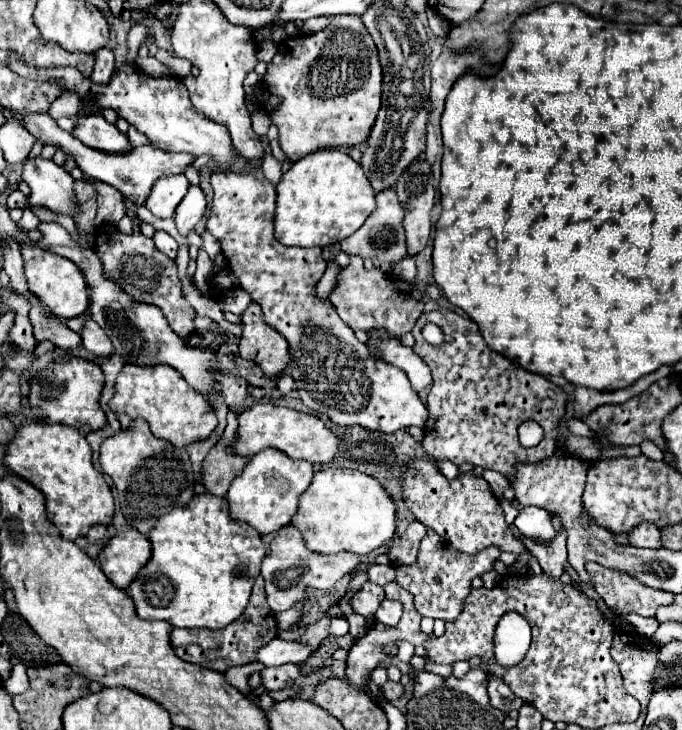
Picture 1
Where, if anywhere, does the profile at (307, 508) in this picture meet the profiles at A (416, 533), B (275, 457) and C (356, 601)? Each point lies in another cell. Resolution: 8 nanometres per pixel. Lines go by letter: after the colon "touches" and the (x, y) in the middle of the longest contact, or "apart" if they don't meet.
A: touches (391, 539)
B: touches (300, 494)
C: apart

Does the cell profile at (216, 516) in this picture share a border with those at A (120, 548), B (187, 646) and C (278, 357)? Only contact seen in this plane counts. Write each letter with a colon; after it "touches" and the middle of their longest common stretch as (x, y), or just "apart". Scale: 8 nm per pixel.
A: touches (144, 564)
B: touches (223, 627)
C: apart

